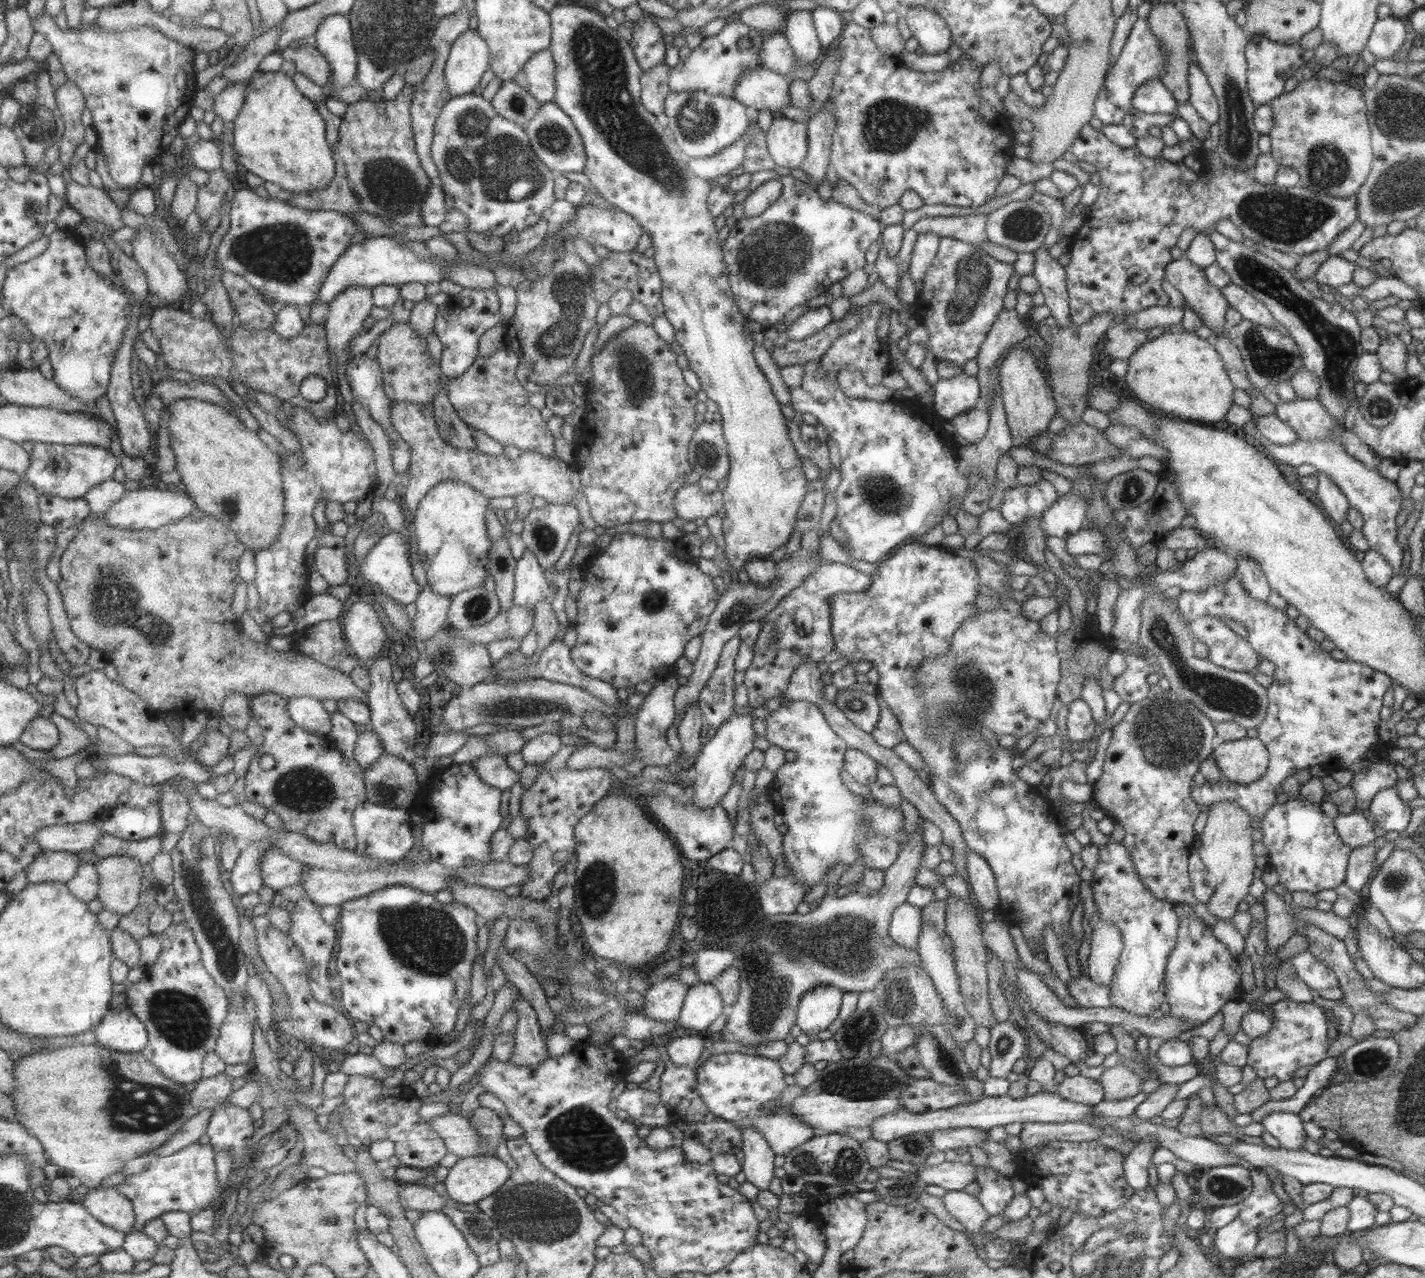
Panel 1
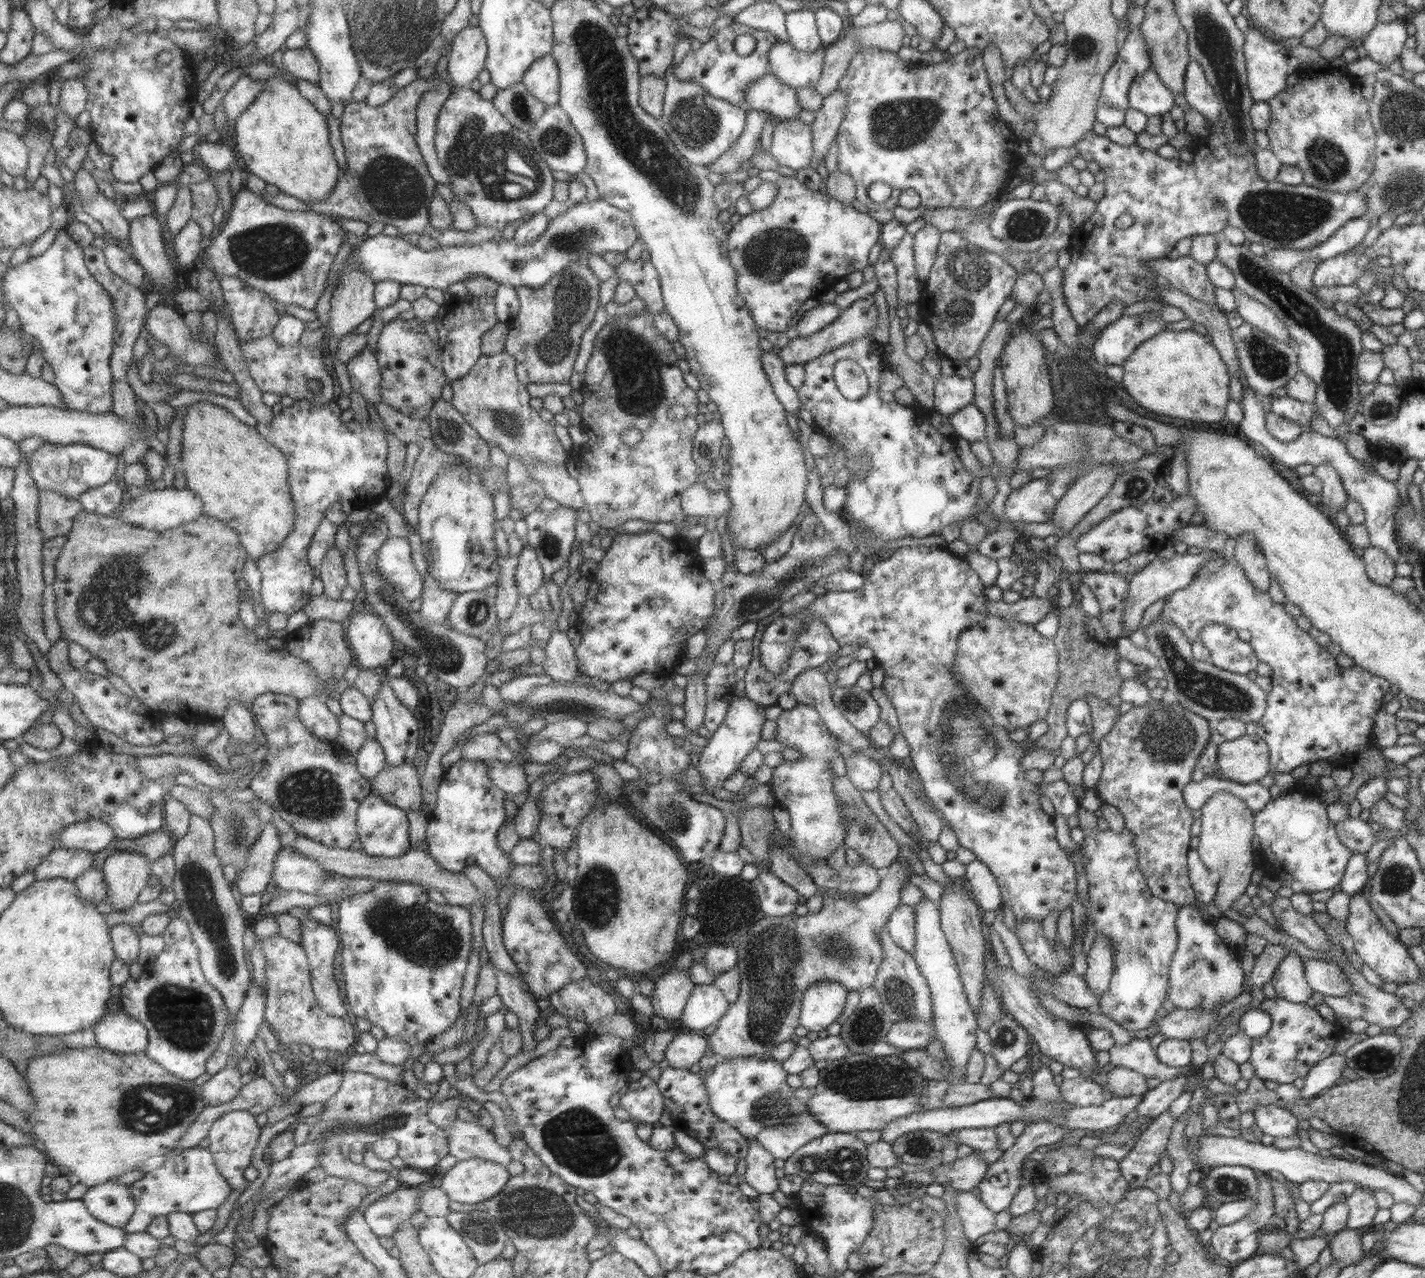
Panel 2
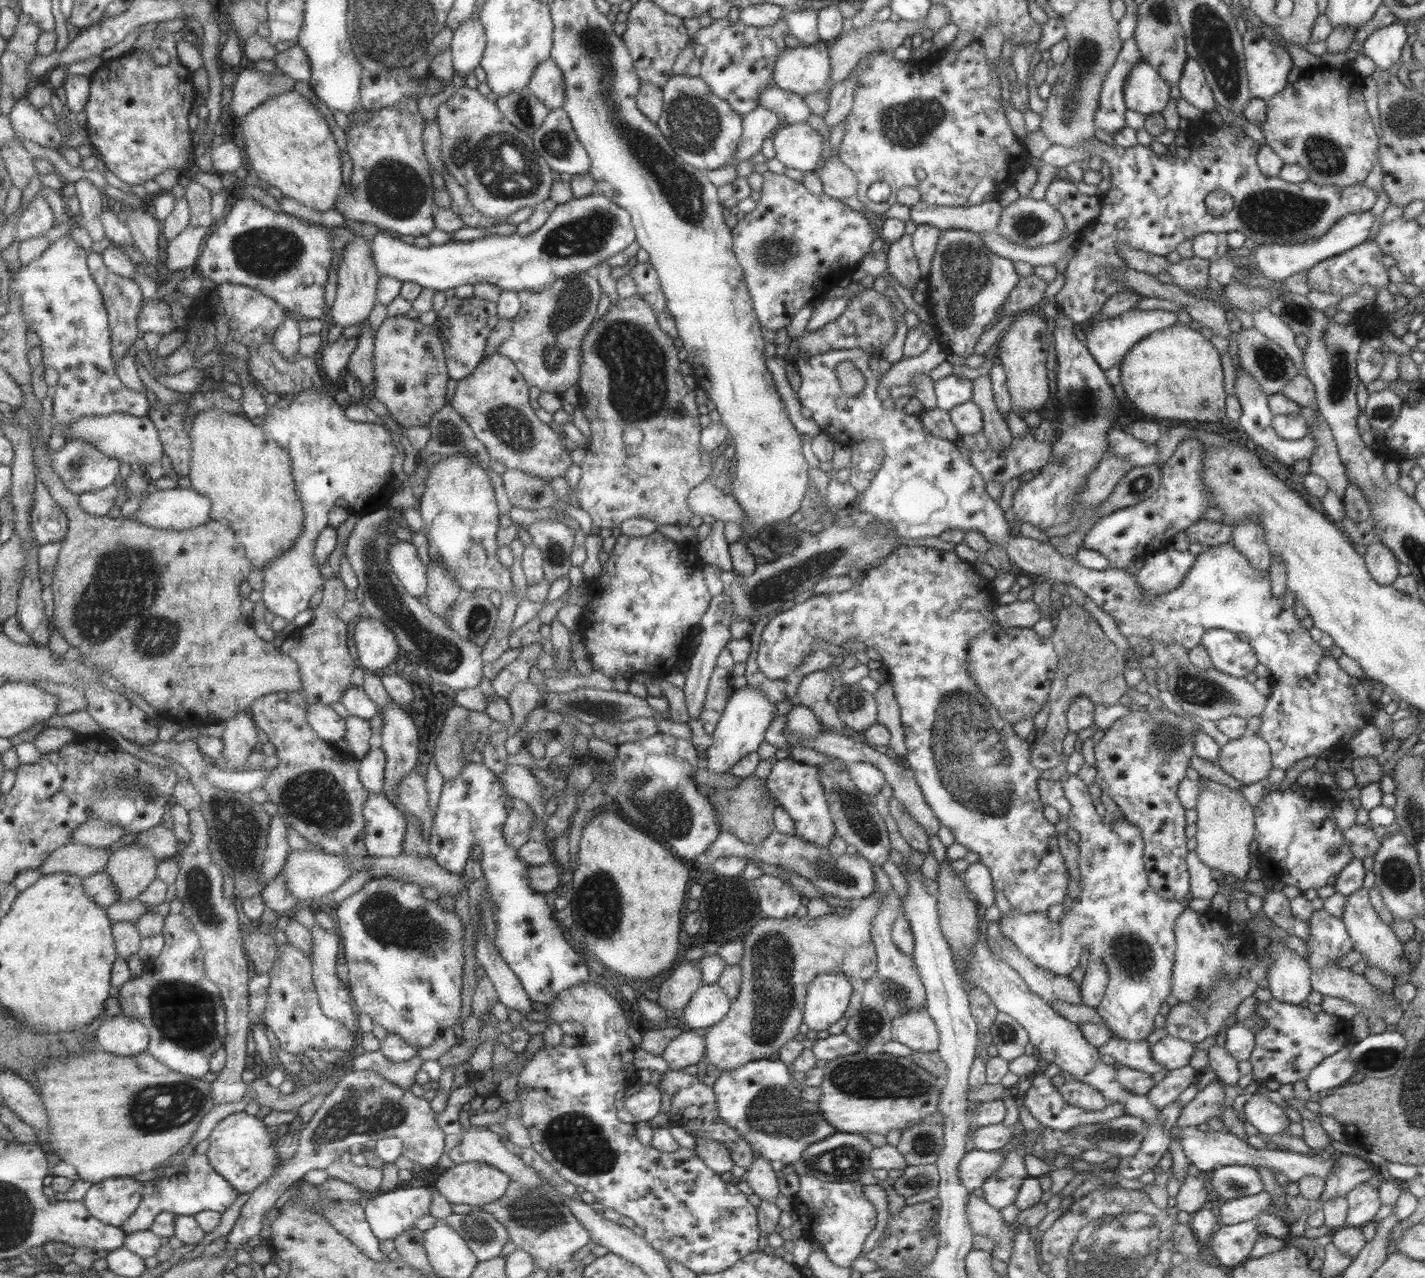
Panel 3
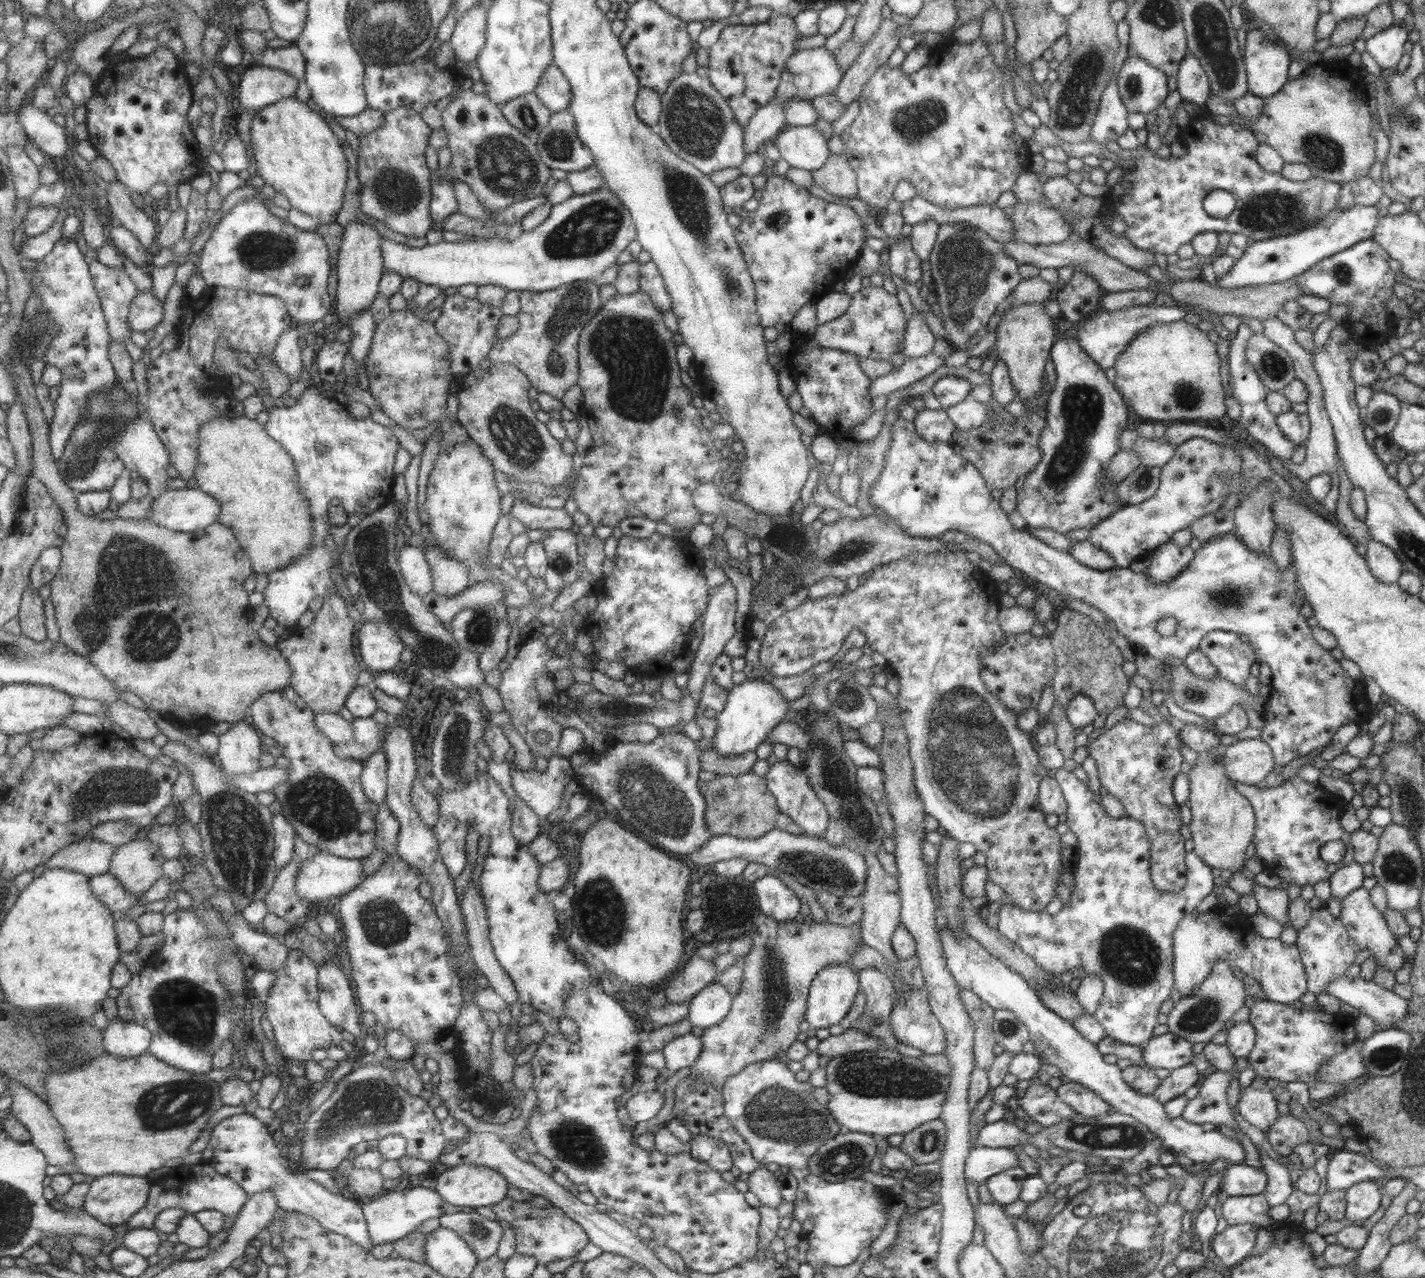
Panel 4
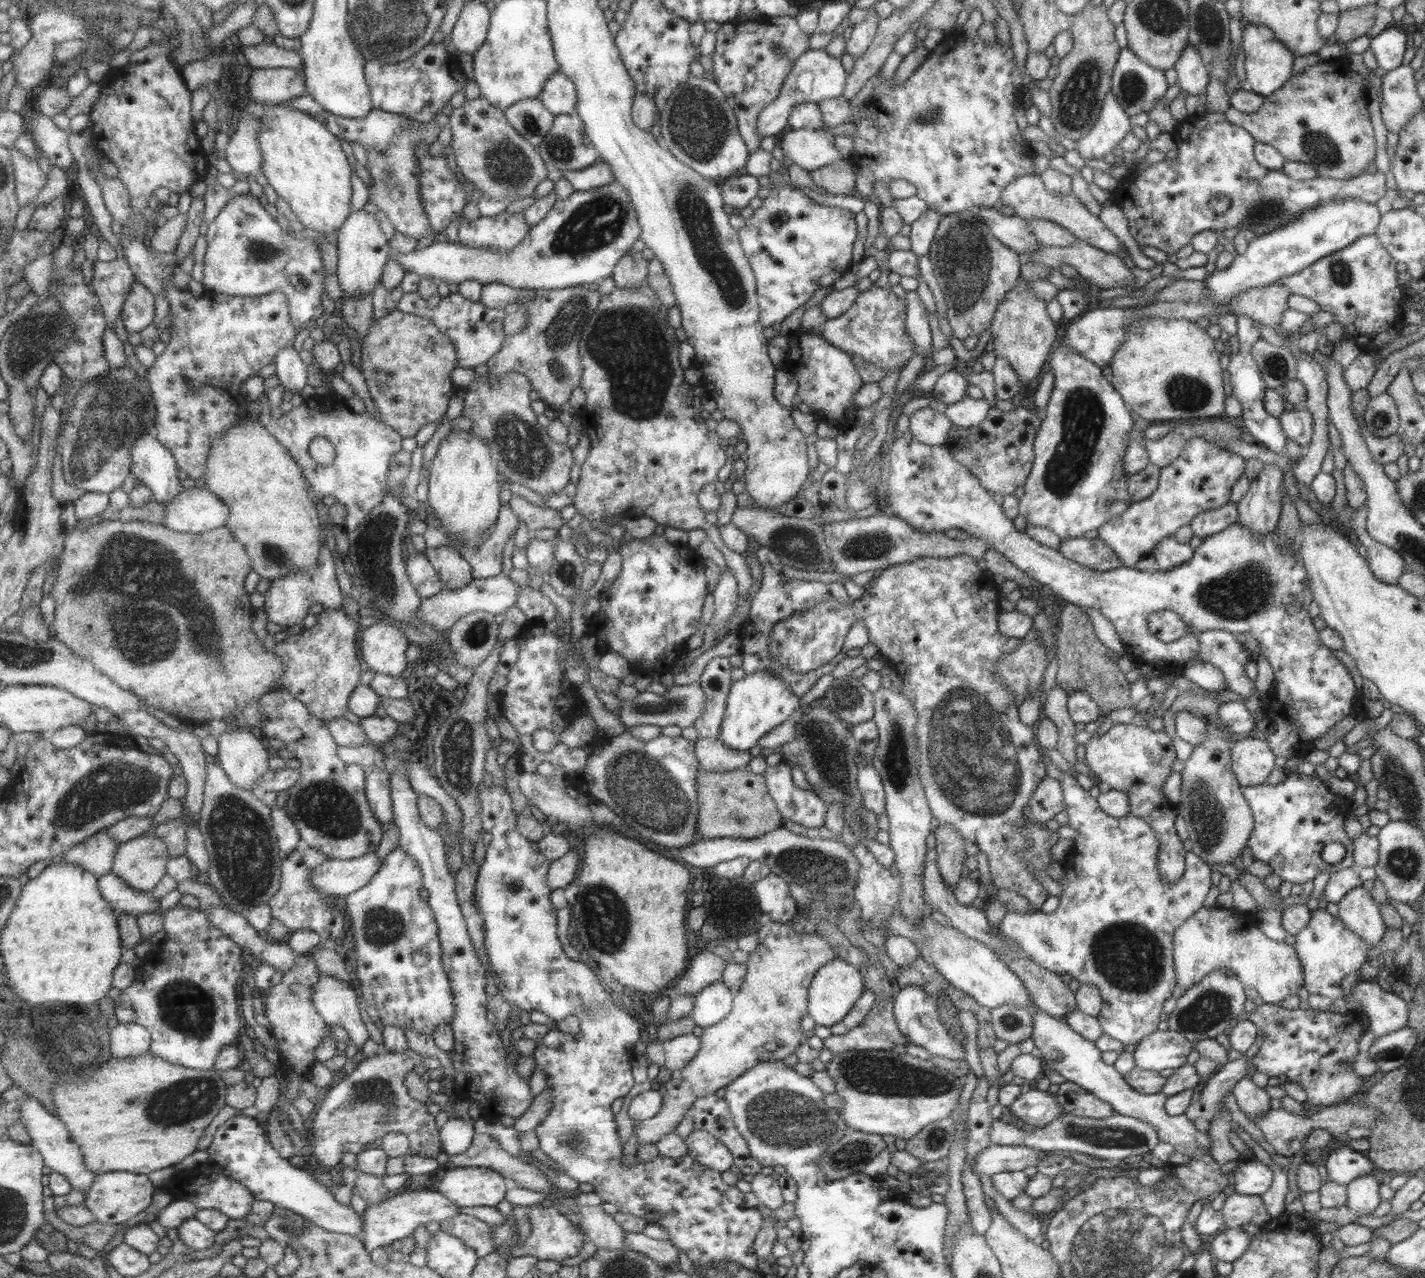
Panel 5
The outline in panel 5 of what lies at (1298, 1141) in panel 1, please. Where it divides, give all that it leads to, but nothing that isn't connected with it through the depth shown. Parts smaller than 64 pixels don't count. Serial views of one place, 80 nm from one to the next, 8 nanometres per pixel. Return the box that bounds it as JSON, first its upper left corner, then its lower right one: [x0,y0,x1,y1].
[1230,1078,1270,1118]

